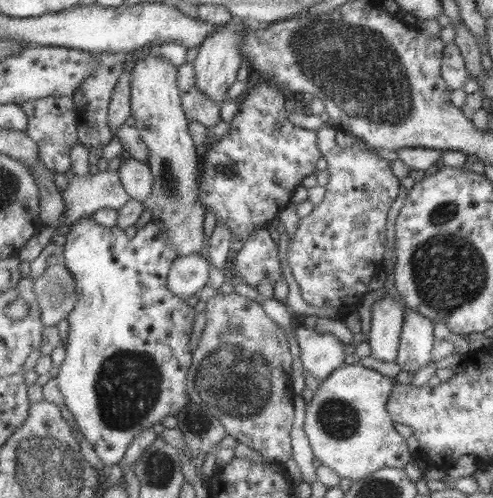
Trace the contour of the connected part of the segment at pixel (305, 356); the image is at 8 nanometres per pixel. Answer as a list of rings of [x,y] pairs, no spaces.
[[[305,326],[295,327],[295,338],[300,349],[303,370],[321,382],[334,369],[342,366],[344,355],[341,341],[331,334],[320,334]]]

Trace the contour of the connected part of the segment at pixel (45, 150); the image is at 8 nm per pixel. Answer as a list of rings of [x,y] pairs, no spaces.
[[[49,96],[47,98],[35,98],[24,103],[23,109],[28,113],[29,124],[27,132],[39,143],[40,160],[44,166],[55,172],[67,172],[71,170],[71,148],[79,143],[77,125],[79,124],[79,110],[73,103],[72,96]]]

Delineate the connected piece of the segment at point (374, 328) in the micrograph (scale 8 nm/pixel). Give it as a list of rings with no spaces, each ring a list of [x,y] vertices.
[[[385,292],[379,301],[371,306],[371,329],[366,342],[371,347],[371,359],[377,362],[396,360],[404,316],[393,300],[394,298]]]

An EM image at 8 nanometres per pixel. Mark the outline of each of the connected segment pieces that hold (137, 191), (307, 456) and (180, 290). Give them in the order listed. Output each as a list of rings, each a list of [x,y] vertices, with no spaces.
[[[130,156],[121,163],[117,172],[128,198],[145,201],[153,187],[153,174],[148,164]]]
[[[293,394],[293,420],[291,424],[290,446],[292,447],[291,460],[297,463],[301,476],[305,482],[317,480],[315,478],[315,467],[312,464],[314,458],[309,442],[303,432],[304,408],[306,402],[301,395]]]
[[[195,252],[176,256],[167,273],[167,286],[171,294],[183,299],[193,296],[207,283],[209,261]]]

